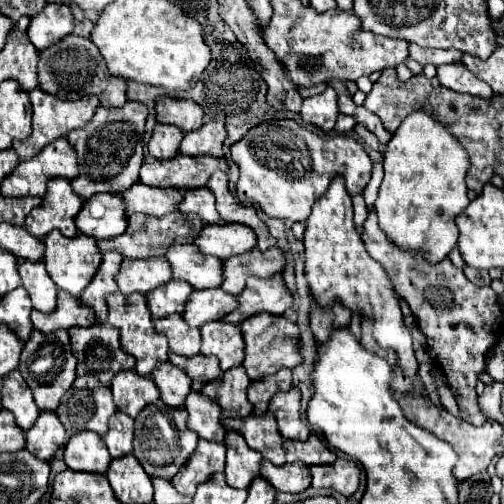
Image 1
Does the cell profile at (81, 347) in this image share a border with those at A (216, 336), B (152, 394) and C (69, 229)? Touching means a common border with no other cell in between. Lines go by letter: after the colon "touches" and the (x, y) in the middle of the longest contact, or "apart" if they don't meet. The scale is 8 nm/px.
A: apart
B: touches (119, 371)
C: apart

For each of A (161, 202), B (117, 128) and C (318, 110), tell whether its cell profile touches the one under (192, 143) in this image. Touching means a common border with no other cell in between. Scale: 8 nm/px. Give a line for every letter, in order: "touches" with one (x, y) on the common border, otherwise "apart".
A: apart
B: apart
C: apart

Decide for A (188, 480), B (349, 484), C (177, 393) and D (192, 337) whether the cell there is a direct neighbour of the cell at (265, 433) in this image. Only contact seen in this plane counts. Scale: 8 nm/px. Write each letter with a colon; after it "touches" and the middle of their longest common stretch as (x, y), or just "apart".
A: apart
B: apart
C: apart
D: apart

